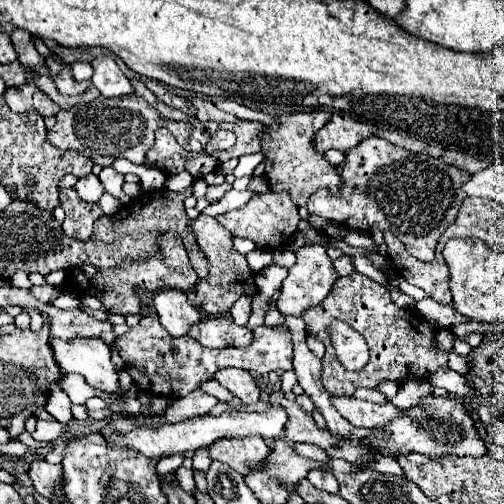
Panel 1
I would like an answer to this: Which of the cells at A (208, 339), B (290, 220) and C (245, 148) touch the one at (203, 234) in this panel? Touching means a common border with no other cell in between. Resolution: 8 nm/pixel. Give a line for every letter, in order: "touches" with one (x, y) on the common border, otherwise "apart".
A: touches (217, 315)
B: touches (224, 227)
C: apart

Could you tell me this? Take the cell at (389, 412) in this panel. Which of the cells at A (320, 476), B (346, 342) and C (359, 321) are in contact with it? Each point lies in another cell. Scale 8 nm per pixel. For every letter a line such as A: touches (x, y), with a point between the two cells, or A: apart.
A: apart
B: apart
C: touches (341, 395)

